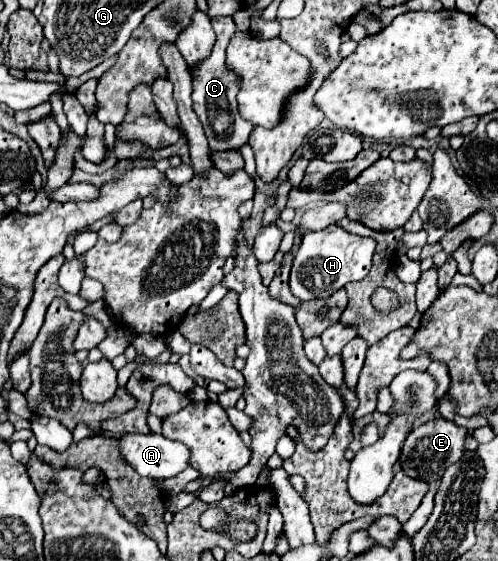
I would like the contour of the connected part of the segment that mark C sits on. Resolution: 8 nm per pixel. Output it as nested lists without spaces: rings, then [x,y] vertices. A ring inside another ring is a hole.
[[[213,17],[211,23],[217,33],[217,43],[209,59],[201,61],[199,67],[193,69],[193,109],[205,129],[211,151],[233,151],[233,149],[239,151],[243,145],[247,145],[253,125],[245,121],[237,111],[235,95],[237,95],[239,83],[237,83],[237,77],[225,67],[225,49],[235,33],[235,25],[231,17]],[[229,127],[231,127],[231,135],[229,135]]]

